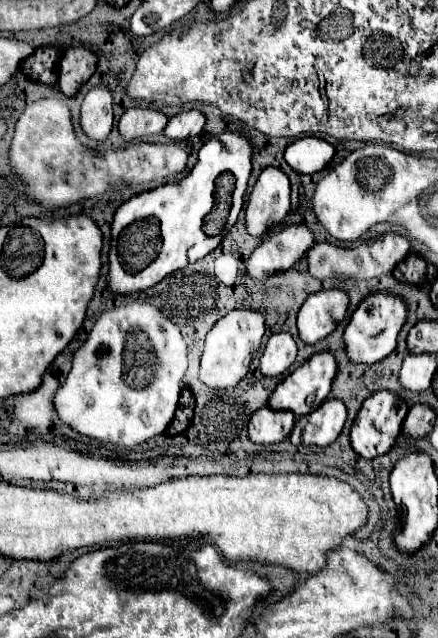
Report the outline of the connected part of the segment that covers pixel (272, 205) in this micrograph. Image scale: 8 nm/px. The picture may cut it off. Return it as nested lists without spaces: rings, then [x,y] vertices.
[[[265,168],[247,200],[245,226],[253,236],[263,236],[289,214],[289,178],[279,168]]]

